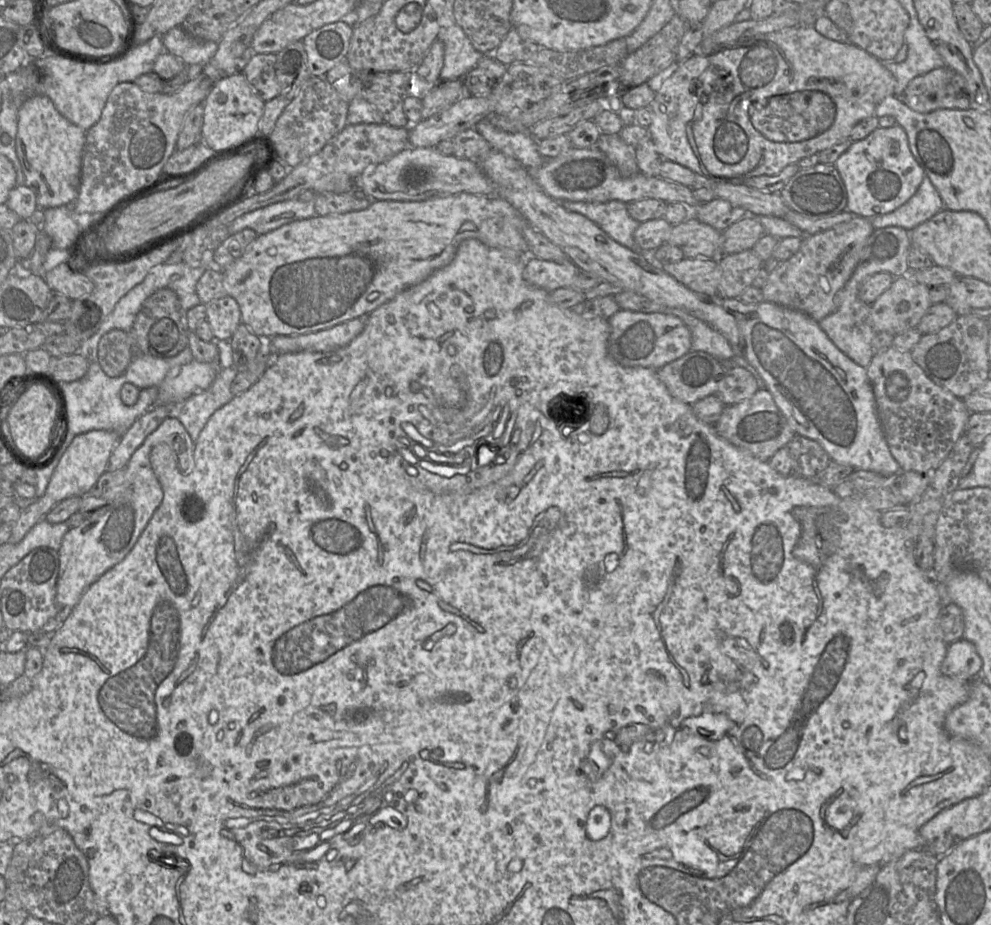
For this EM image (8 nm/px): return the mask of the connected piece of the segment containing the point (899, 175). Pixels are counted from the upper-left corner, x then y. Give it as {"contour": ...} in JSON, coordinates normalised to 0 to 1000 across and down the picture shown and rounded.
{"contour":[[[906,134],[897,138],[886,137],[872,150],[861,154],[841,178],[854,203],[854,227],[876,237],[910,223],[924,209],[933,191],[918,162],[913,141]]]}

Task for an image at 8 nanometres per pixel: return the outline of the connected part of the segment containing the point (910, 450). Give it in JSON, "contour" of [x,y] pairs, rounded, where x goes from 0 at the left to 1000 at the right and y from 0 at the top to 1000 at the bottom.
{"contour":[[[899,374],[883,382],[874,399],[881,418],[894,477],[908,508],[940,511],[955,496],[964,479],[973,469],[980,445],[970,430],[937,410],[929,397],[922,391],[918,379],[908,379]]]}

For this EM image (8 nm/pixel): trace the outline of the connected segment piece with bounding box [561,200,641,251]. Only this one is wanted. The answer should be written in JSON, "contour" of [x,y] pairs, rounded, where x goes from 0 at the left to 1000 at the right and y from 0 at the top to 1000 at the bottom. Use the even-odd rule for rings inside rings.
{"contour":[[[568,216],[566,219],[572,227],[591,234],[627,265],[647,271],[640,259],[640,250],[647,240],[635,232],[633,219],[625,216],[608,219]]]}

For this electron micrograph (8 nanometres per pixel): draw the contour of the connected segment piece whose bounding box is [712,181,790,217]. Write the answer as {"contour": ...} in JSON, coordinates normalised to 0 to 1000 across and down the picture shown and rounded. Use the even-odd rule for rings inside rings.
{"contour":[[[718,196],[721,214],[748,224],[754,232],[773,232],[791,235],[797,227],[791,219],[787,209],[768,206],[748,198]]]}

